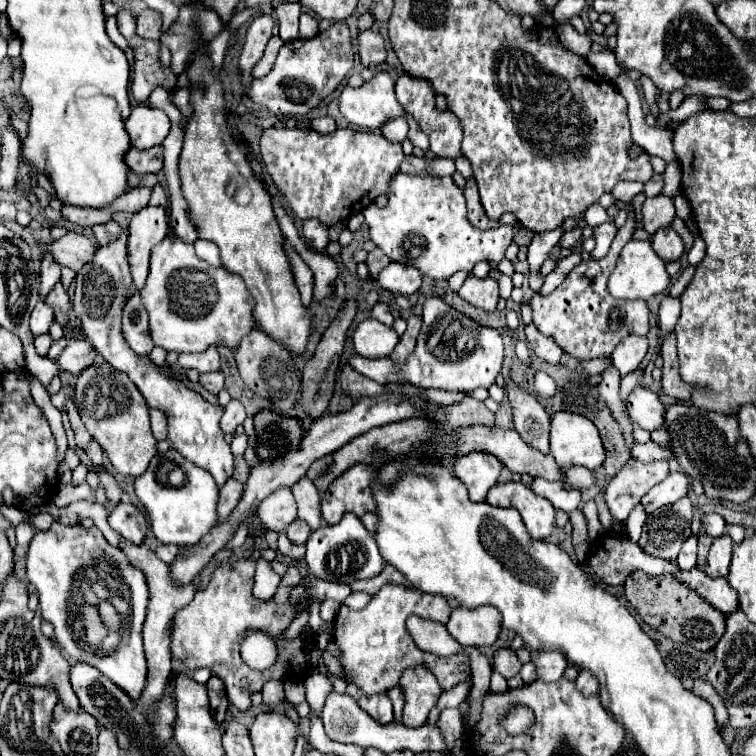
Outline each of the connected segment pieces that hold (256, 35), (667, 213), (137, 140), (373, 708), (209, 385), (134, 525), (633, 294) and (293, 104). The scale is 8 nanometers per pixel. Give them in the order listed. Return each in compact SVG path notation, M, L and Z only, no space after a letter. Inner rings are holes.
M266 14L254 18L252 24L248 26L246 36L244 36L244 44L242 44L242 52L240 52L240 70L244 74L250 74L252 68L262 58L266 42L272 36L272 26L274 26L274 22Z
M660 194L654 198L646 198L642 208L640 208L640 220L642 220L642 228L650 234L654 234L658 228L664 228L672 222L674 218L674 202L672 198Z
M138 106L126 120L126 130L134 148L150 148L162 144L170 130L170 120L162 110Z
M376 694L376 696L360 696L358 698L360 708L364 708L364 712L368 712L374 720L380 720L380 724L390 724L394 722L394 710L392 710L392 702L388 696L384 694Z
M222 370L208 372L208 374L200 374L200 384L202 384L208 392L218 394L218 392L224 388L224 374L222 374Z
M120 502L110 512L108 524L112 530L116 530L122 538L126 538L132 544L142 544L148 530L144 514L130 502Z
M630 240L616 262L616 268L608 280L608 290L614 298L622 300L648 300L654 294L660 294L670 284L670 276L666 274L664 260L652 250L650 240Z
M336 22L336 26L310 40L286 42L278 52L272 72L266 78L252 78L246 94L252 102L268 108L276 116L304 116L336 90L352 66L354 50L348 26L346 22Z

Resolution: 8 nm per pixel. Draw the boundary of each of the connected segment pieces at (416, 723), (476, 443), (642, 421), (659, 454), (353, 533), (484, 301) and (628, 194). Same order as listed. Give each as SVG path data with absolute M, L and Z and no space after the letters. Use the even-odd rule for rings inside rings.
M424 664L418 668L408 668L404 676L400 678L400 688L404 690L404 712L402 712L402 724L408 728L420 728L436 704L442 688L438 686L436 676L432 670L428 670Z
M472 426L472 428L466 428L462 434L462 438L454 444L458 448L458 452L462 454L470 454L470 452L484 452L484 454L492 454L496 456L510 472L516 472L516 474L530 474L530 476L540 476L540 478L546 478L546 480L566 480L564 472L556 466L556 462L552 460L550 454L542 454L542 452L536 452L534 448L528 448L528 444L524 444L518 436L518 432L514 430L502 430L502 428L480 428L480 426Z
M636 386L628 396L628 412L632 414L632 420L648 432L662 426L664 422L664 404L652 390L642 386Z
M648 440L646 444L638 444L638 448L632 452L632 456L644 464L650 464L650 462L656 462L656 460L670 460L672 454L670 450L666 450L664 446Z
M344 514L344 518L334 526L322 526L320 530L312 532L306 542L306 556L304 556L310 572L326 582L350 584L352 580L372 578L382 572L384 560L378 552L374 536L364 528L358 516Z
M468 276L462 284L462 288L458 290L460 298L464 298L466 302L482 308L482 310L496 310L498 304L498 284L494 278L476 278L476 276Z
M622 180L620 184L616 184L616 188L612 190L612 194L618 198L618 200L624 200L626 204L630 204L630 200L642 192L642 184L640 182L628 182L628 180Z

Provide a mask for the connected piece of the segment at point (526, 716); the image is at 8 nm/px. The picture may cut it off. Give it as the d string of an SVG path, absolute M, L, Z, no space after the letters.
M514 706L500 718L500 728L504 728L510 736L524 734L534 724L534 712L528 706Z

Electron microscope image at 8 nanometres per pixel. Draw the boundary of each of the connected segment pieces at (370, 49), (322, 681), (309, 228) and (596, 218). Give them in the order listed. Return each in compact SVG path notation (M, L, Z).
M364 30L356 38L358 42L358 54L364 66L370 64L382 64L386 60L386 50L384 50L384 40L378 32Z
M310 674L306 678L306 698L310 704L310 710L320 714L320 708L324 704L324 696L328 696L328 692L332 690L330 682L322 676L322 674Z
M304 220L302 224L302 238L308 244L308 248L316 250L316 252L324 252L330 238L328 238L328 230L318 222L318 220Z
M597 203L593 204L585 211L584 220L586 224L592 226L592 228L594 228L594 226L600 226L600 224L604 224L604 222L610 222L606 210Z

